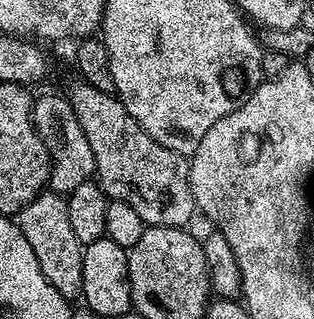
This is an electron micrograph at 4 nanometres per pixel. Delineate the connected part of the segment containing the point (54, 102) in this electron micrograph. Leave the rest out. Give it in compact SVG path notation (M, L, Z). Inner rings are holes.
M38 95L33 101L33 125L49 151L51 163L48 187L52 191L68 194L75 190L75 186L83 186L83 182L94 179L97 171L95 156L91 152L90 143L87 142L87 135L76 120L75 110L64 95Z

